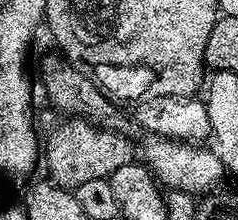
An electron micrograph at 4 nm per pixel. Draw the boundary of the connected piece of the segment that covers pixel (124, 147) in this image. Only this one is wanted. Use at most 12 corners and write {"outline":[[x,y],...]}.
{"outline":[[66,118],[44,146],[60,188],[105,180],[135,163],[118,130]]}

